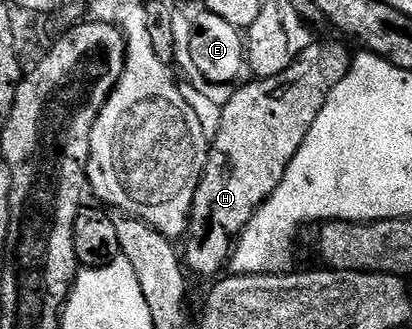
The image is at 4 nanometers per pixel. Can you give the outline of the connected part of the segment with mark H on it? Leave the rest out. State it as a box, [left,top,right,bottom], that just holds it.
[181,41,352,279]

